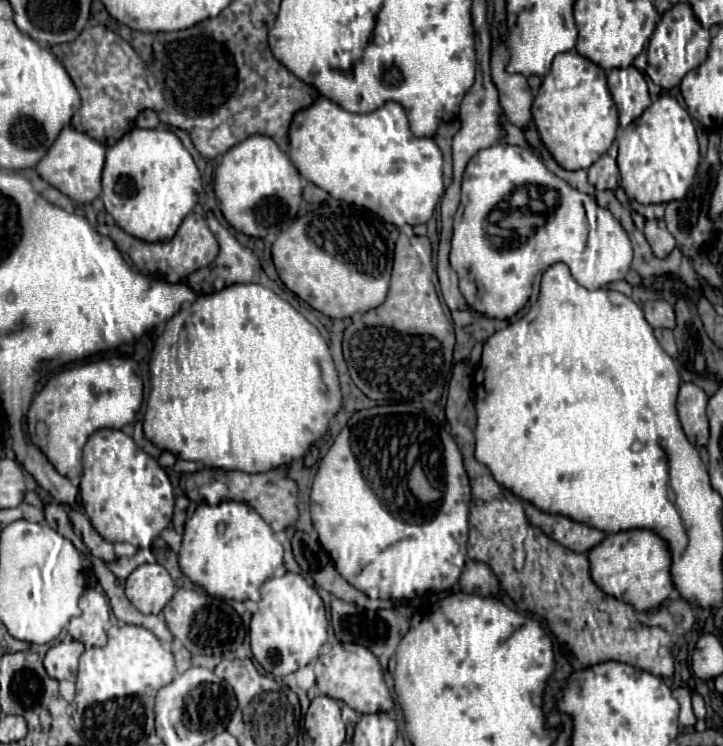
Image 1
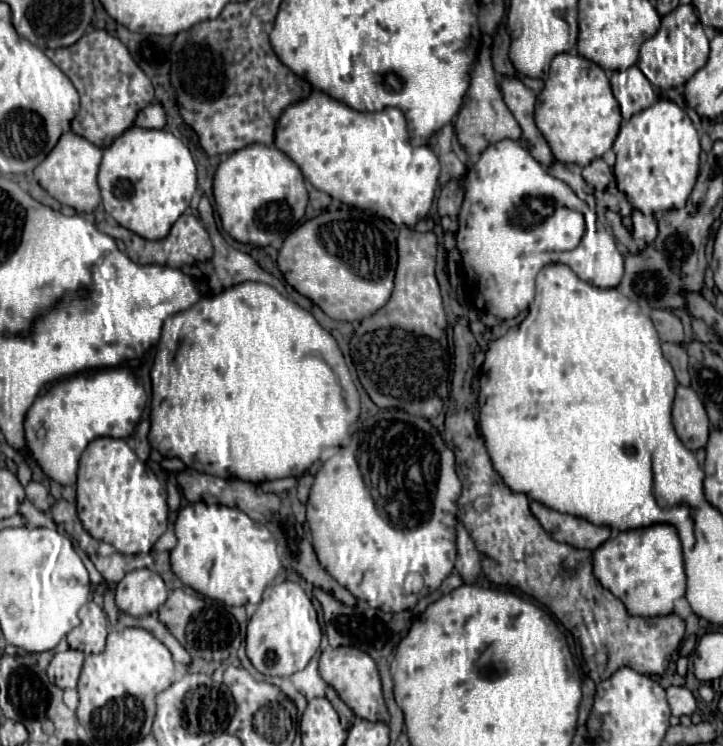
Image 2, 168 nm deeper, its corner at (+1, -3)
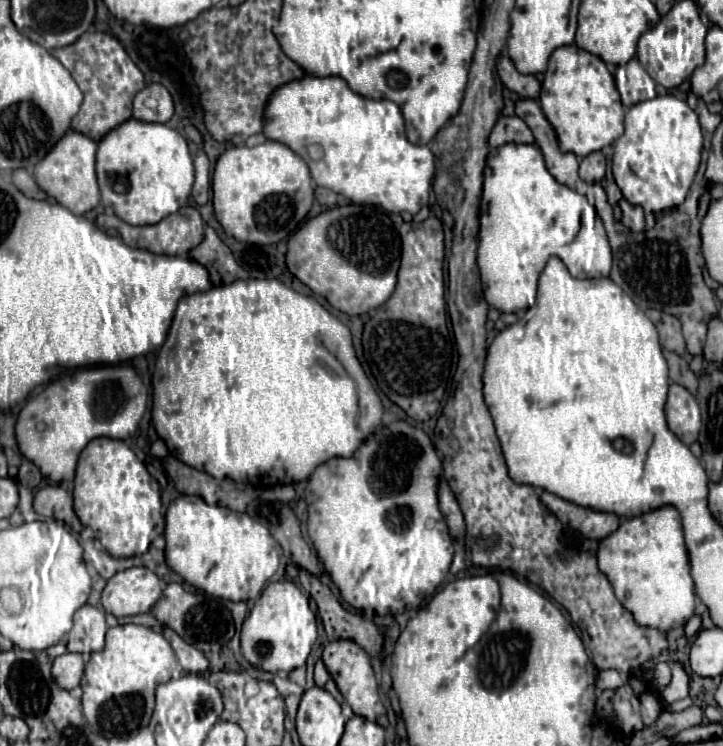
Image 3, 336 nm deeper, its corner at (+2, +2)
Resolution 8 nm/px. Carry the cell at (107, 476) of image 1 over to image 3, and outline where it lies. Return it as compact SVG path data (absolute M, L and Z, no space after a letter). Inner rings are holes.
M94 438L80 454L74 480L74 512L116 558L144 554L152 538L164 532L160 486L136 454L114 438Z

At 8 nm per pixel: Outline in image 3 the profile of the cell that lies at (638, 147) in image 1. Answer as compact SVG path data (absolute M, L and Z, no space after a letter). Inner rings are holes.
M672 94L656 96L652 100L634 104L626 112L624 134L614 144L614 156L612 156L614 180L628 202L642 206L646 212L662 212L680 206L684 202L700 166L700 152L702 152L702 128L696 112L684 100Z

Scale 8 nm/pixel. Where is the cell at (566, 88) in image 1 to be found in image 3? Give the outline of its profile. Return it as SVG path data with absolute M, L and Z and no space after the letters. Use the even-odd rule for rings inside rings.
M574 44L552 52L538 100L544 116L556 132L560 150L572 152L578 158L610 146L620 132L624 132L624 108L612 74L598 56L592 56L586 50L580 50L578 66L578 50Z

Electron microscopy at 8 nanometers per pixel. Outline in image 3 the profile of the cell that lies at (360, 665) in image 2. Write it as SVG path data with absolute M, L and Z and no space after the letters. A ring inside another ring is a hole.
M334 640L324 648L322 660L324 660L326 670L334 678L338 690L342 692L346 702L352 706L354 714L364 716L368 720L376 720L374 706L376 706L378 698L380 698L380 692L378 692L378 682L376 682L374 668L370 664L370 656L358 644L354 644L352 640Z

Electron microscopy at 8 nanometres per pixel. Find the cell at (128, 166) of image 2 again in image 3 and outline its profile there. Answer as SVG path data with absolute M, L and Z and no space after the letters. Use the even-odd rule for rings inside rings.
M130 118L98 142L96 174L104 206L110 206L118 218L132 226L150 226L174 214L180 206L188 202L194 184L194 162L188 144L180 132L168 128L166 124L148 124Z

